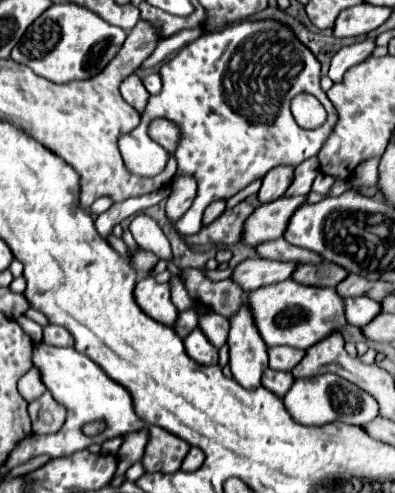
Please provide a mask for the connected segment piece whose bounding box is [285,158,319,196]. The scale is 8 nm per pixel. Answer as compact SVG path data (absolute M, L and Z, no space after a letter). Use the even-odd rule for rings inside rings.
M309 158L303 164L299 164L295 168L295 178L293 184L289 186L289 190L285 192L285 196L305 196L311 190L311 184L315 180L315 176L319 174L319 160L317 158Z

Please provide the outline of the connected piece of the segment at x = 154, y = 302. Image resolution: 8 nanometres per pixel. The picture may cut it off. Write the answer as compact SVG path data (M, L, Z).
M141 278L133 288L133 296L137 306L153 320L165 326L171 326L173 320L177 320L177 308L171 302L169 284L157 284L153 278Z

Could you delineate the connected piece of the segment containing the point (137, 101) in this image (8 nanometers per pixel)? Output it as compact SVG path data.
M131 74L129 78L125 78L119 86L119 92L123 96L123 100L127 104L131 104L137 112L143 112L145 106L147 106L147 100L149 100L149 92L145 90L143 82L139 80L137 74Z

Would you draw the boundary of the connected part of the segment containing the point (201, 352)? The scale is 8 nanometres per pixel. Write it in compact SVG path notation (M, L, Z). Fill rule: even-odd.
M197 330L197 332L191 332L185 340L185 350L187 354L197 360L199 364L217 364L219 362L219 350L207 340L207 336Z

